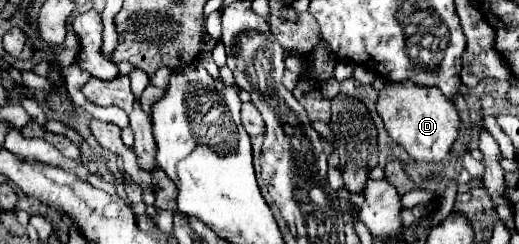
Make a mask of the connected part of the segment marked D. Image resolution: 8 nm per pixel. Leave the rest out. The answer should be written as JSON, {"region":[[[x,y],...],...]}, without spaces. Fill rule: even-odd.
{"region":[[[388,80],[386,88],[378,92],[376,110],[384,120],[390,138],[398,142],[414,160],[444,162],[452,142],[458,136],[460,120],[456,108],[438,88],[424,88],[412,82],[392,84]]]}

